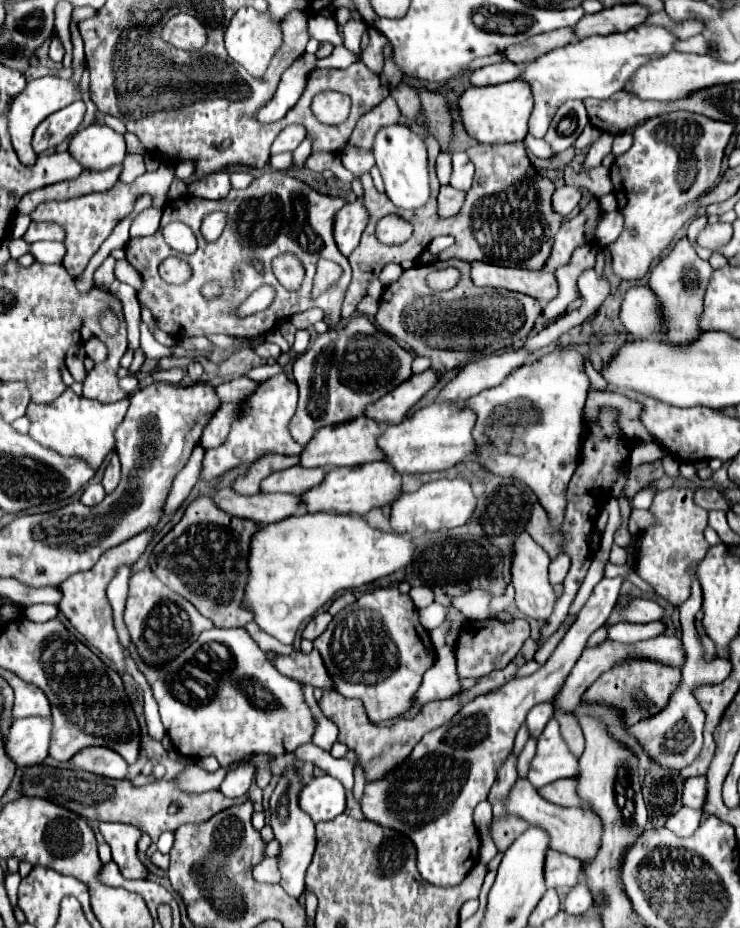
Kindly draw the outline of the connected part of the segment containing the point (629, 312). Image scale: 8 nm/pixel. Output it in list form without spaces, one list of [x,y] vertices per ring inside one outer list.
[[[634,286],[628,290],[620,312],[620,320],[628,332],[632,332],[636,338],[648,338],[654,334],[654,330],[658,332],[660,318],[656,314],[656,296],[648,286]]]

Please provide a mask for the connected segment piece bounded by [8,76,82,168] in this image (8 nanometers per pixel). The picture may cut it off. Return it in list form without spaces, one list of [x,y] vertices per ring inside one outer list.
[[[44,76],[44,78],[38,78],[38,80],[32,80],[28,82],[28,86],[24,88],[22,94],[16,96],[16,100],[12,102],[10,106],[10,116],[8,116],[8,128],[10,128],[10,136],[12,136],[12,144],[14,144],[14,150],[20,158],[20,162],[28,168],[32,168],[36,164],[36,152],[32,150],[32,132],[34,128],[44,120],[48,118],[52,112],[76,102],[76,100],[82,100],[82,90],[80,90],[80,84],[74,84],[74,80],[64,80],[64,78],[56,78],[56,76]]]

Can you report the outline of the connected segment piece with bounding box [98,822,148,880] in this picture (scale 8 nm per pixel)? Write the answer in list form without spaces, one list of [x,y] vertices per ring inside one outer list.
[[[100,822],[98,828],[100,828],[104,840],[110,844],[112,860],[118,864],[122,876],[128,880],[146,878],[148,870],[138,860],[138,854],[136,854],[136,842],[142,832],[136,830],[136,826],[128,826],[122,822],[120,824],[118,822]]]

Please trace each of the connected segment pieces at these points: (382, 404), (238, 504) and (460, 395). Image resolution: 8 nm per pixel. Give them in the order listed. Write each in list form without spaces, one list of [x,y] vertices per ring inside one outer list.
[[[426,370],[422,374],[414,374],[412,378],[408,378],[408,382],[404,382],[402,386],[398,386],[396,390],[392,390],[392,394],[380,398],[378,402],[374,402],[372,406],[368,406],[366,416],[378,420],[378,422],[386,422],[386,424],[400,424],[402,418],[406,418],[408,410],[422,400],[422,396],[434,388],[434,384],[440,380],[440,372],[438,370]]]
[[[232,488],[218,490],[218,494],[214,496],[214,502],[228,514],[250,518],[264,526],[290,518],[292,514],[298,514],[304,508],[302,496],[296,496],[296,494],[262,492],[254,496],[246,496],[246,494],[242,496],[242,494],[236,494]]]
[[[516,350],[470,362],[460,370],[460,374],[454,380],[446,384],[440,396],[450,402],[466,402],[474,394],[480,394],[482,390],[494,388],[500,382],[504,382],[504,378],[512,370],[520,368],[528,360],[530,360],[530,352]]]

